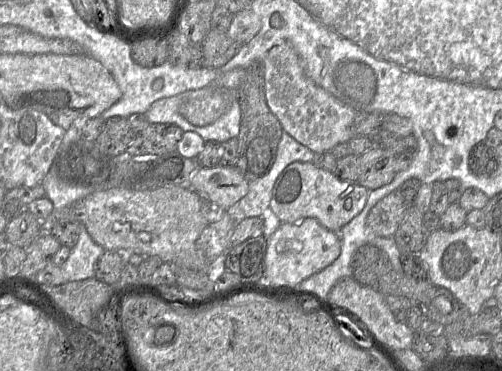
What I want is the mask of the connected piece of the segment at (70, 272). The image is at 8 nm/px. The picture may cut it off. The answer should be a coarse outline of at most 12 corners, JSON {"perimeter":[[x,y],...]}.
{"perimeter":[[78,223],[78,242],[60,266],[65,281],[94,277],[105,249]]}

